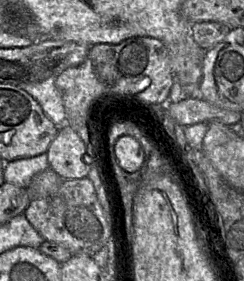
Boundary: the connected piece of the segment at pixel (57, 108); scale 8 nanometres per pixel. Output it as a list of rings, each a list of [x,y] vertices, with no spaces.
[[[49,77],[40,82],[20,84],[41,106],[45,115],[57,126],[65,120],[65,109],[62,96],[55,85],[56,77]]]

